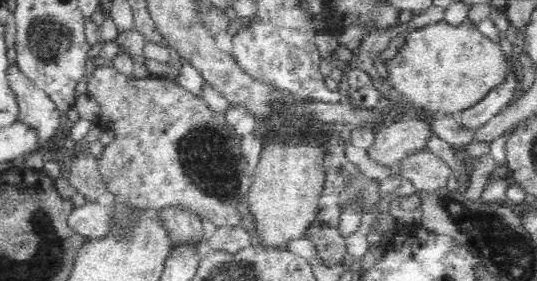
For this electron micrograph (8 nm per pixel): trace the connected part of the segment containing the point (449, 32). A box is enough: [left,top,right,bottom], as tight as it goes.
[386,18,507,116]

